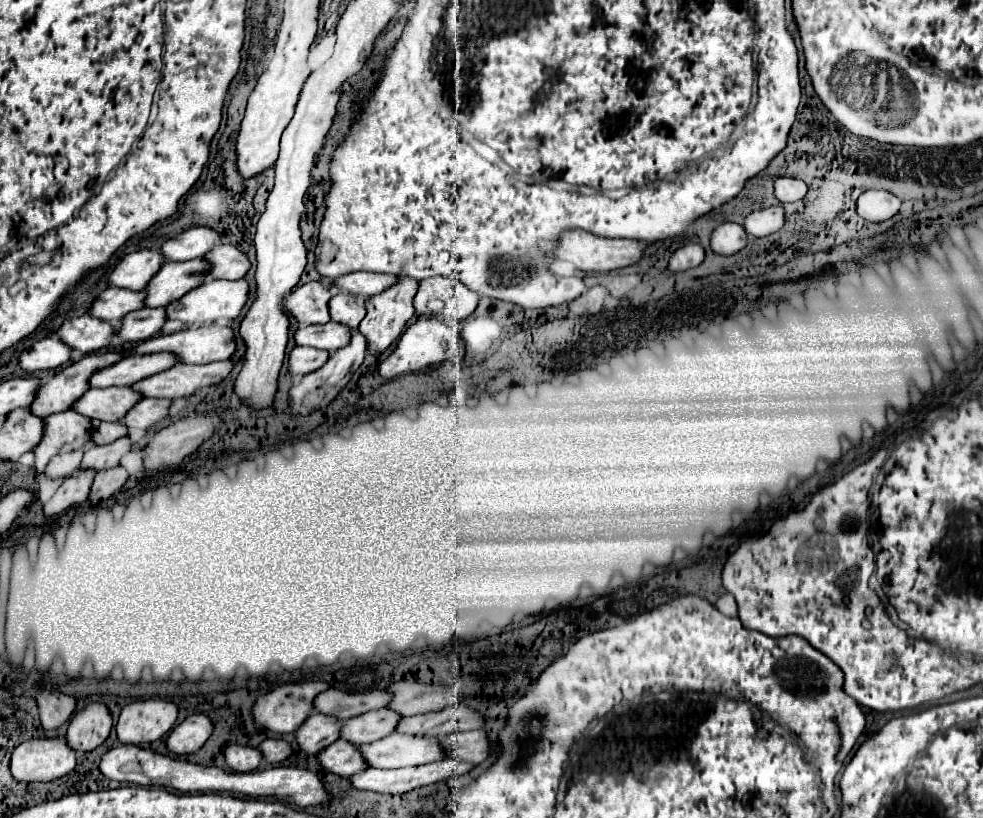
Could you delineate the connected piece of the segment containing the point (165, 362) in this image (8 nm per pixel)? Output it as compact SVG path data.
M127 356L119 362L101 368L91 374L91 388L109 388L109 386L131 386L147 376L163 372L177 364L175 356Z

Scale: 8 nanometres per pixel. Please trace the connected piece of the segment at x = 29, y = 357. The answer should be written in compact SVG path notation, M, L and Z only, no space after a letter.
M51 336L35 342L29 350L25 350L19 356L19 366L27 372L55 370L65 362L69 362L71 356L73 356L73 350L67 348L57 336Z

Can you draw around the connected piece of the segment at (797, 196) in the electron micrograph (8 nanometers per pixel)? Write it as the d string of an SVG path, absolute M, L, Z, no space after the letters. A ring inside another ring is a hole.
M779 178L775 182L775 198L779 202L797 202L807 194L807 184L797 178Z

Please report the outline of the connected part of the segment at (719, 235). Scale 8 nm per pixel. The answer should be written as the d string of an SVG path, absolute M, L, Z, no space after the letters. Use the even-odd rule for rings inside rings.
M725 222L711 232L711 250L715 254L729 256L743 250L745 244L747 244L747 234L739 224Z

